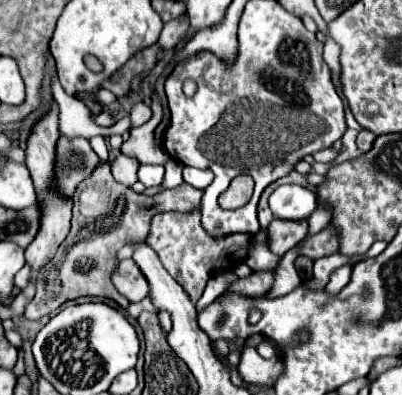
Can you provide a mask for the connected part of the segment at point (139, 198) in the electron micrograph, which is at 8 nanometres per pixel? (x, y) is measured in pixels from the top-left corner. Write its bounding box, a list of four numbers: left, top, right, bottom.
[25,161,201,319]

